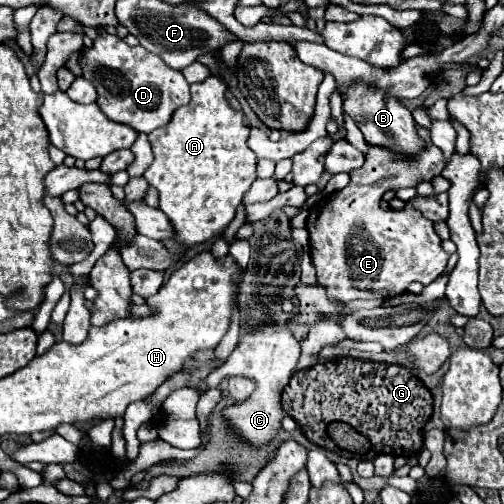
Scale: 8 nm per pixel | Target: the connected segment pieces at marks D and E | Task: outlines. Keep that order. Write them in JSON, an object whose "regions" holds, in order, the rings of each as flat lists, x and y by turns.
{"regions":[[[98,26,98,38,92,48,82,48,78,64,82,76,94,84,98,92,98,108,114,122,128,124,136,132,150,134,152,130,168,124,178,106,188,104,190,84,180,70,168,68,160,56,142,46,128,46,122,38,110,36,104,26]],[[416,124,418,136,424,142,424,148,418,150,414,156,402,156,392,160,392,152,388,148,376,148,368,146,366,162,362,168,350,172,350,184,326,198,322,198,318,204,310,208,310,216,306,222,308,234,310,234,310,254,312,254,312,264,316,266,318,272,318,282,328,288,330,298,338,298,342,302,350,302,358,298,358,290,370,288,370,290,382,290,384,296,390,294,402,294,406,292,408,284,418,280,424,286,436,280,446,262,448,254,440,248,440,238,436,236,432,222,420,216,410,206,404,206,404,210,394,212,394,210,382,210,380,200,382,194,396,188,396,186,416,186,420,184,420,172,436,172,440,174,444,170,444,152,432,144,430,140,430,130]]]}

